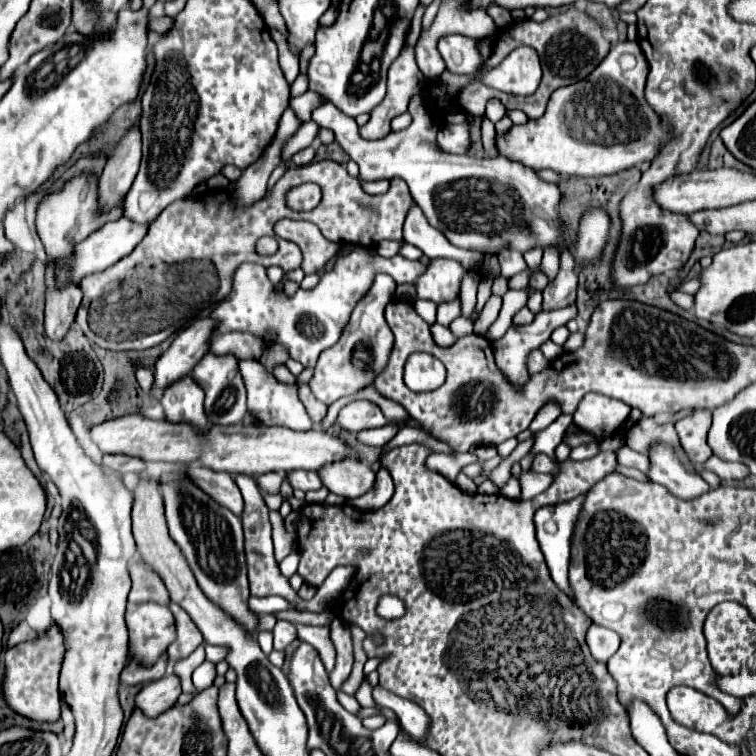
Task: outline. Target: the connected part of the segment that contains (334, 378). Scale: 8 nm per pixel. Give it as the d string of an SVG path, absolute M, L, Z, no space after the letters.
M373 282L367 296L361 298L359 304L355 306L351 314L351 322L347 324L341 340L329 350L321 352L313 378L307 382L317 400L331 406L335 400L357 394L359 390L371 386L373 380L385 370L385 364L389 362L389 352L393 350L393 332L383 318L383 310L391 300L391 296L393 294L375 292L375 282Z

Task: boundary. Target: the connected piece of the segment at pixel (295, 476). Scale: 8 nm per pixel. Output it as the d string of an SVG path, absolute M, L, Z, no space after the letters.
M289 472L287 474L287 480L289 480L289 484L297 490L305 490L305 492L309 492L309 490L317 490L317 488L321 488L321 480L319 480L319 476L317 474L313 474L313 472Z

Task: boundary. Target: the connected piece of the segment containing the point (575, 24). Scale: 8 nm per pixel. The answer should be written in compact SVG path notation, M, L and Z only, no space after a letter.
M571 6L569 10L565 10L557 16L551 16L545 22L521 20L521 22L515 22L511 28L503 30L497 40L497 46L493 50L493 56L489 58L489 66L495 68L509 52L513 52L513 48L519 48L519 46L535 48L541 58L543 80L533 96L513 96L513 94L505 94L505 92L501 94L495 88L485 88L485 84L471 84L469 88L465 88L461 98L457 96L455 104L465 108L467 112L471 112L473 116L481 116L481 114L485 114L487 100L499 98L507 110L523 110L529 118L541 118L547 108L547 100L555 88L569 86L569 84L575 84L579 80L587 78L611 50L611 42L603 36L601 24L595 18L591 18L587 12L579 10L577 6Z

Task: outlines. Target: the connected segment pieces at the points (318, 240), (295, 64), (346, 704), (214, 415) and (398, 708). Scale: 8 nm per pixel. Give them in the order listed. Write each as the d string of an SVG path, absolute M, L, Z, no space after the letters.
M279 220L275 224L275 234L295 242L303 252L301 270L305 274L319 272L333 256L339 254L341 246L327 240L319 228L311 222L295 222L295 220Z
M275 38L277 46L279 46L279 64L281 64L281 70L285 74L285 80L289 84L295 82L297 74L299 74L299 60L287 50L287 44L285 44L285 38Z
M339 692L339 694L337 694L337 698L339 698L341 706L343 706L345 710L349 710L351 714L357 714L357 712L361 710L361 706L357 704L357 700L355 700L353 696L349 696L349 694L343 694L343 692Z
M207 352L199 360L199 364L193 368L191 376L205 390L205 412L207 412L207 418L211 424L223 424L223 426L239 424L239 422L243 422L243 416L247 414L247 406L245 406L247 392L245 392L241 374L237 372L237 364L239 364L239 358L233 354L219 356L219 354Z
M379 684L373 688L373 700L377 706L383 706L383 708L391 708L399 720L401 720L401 726L419 742L425 740L425 734L427 734L427 726L429 726L429 718L427 714L411 700L405 700L405 698L399 698L395 694L389 694L389 690L381 688Z

